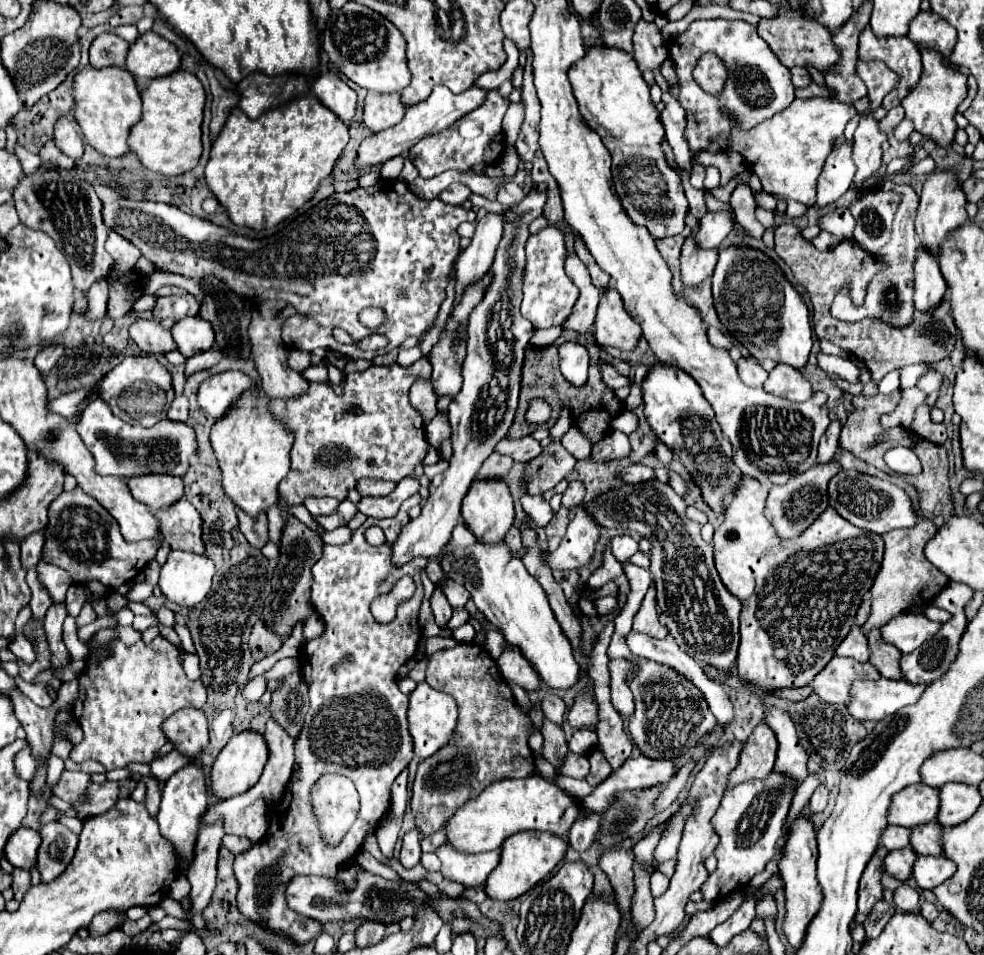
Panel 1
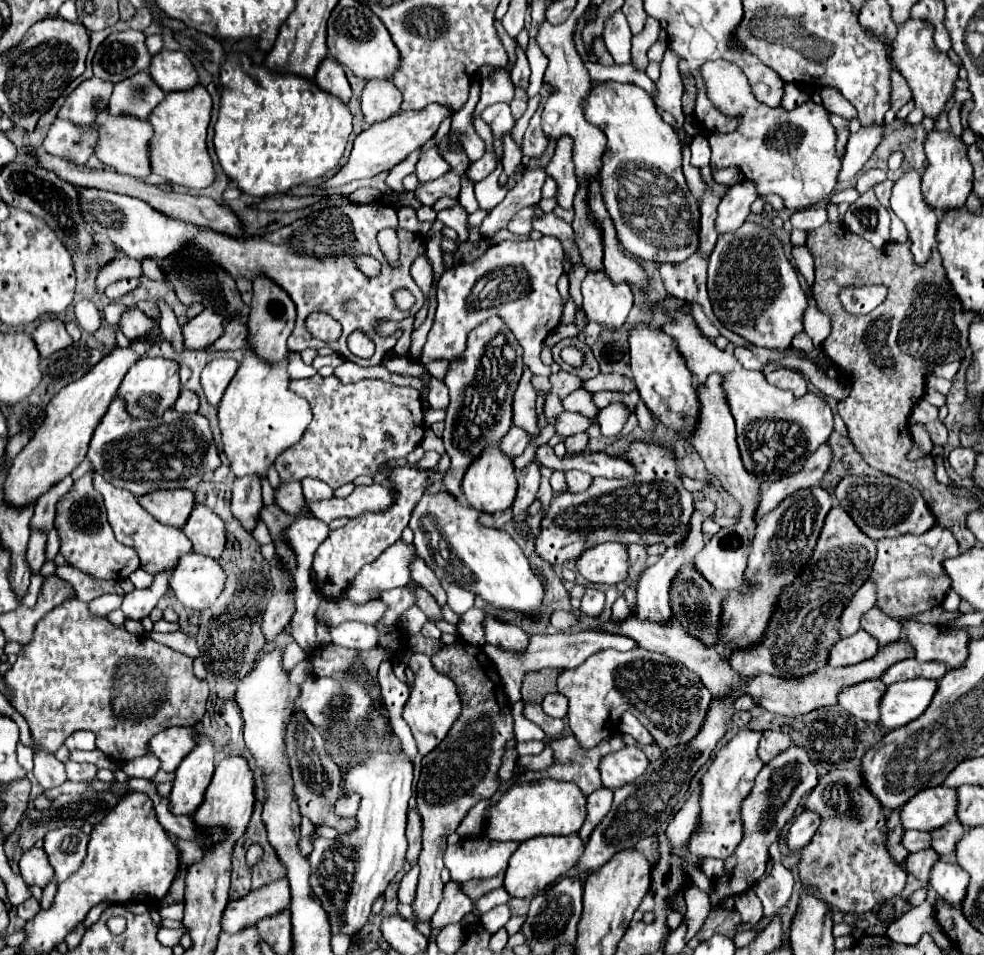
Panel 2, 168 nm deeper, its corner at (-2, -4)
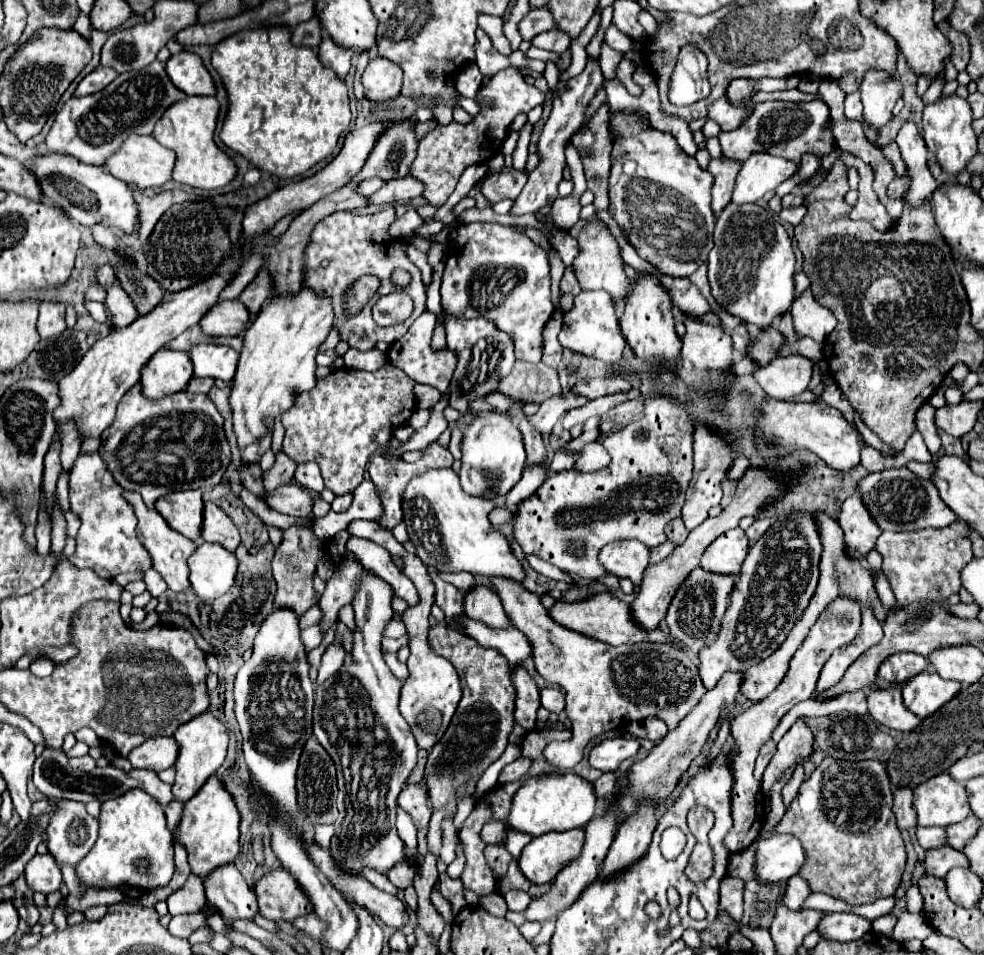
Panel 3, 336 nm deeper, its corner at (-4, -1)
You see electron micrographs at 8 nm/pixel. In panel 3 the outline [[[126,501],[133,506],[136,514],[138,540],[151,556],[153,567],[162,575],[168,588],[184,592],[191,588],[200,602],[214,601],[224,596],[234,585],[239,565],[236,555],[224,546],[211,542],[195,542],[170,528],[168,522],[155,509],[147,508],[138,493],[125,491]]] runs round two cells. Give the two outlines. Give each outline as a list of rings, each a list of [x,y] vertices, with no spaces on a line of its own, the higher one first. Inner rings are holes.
[[[125,491],[124,497],[126,501],[133,506],[134,513],[138,520],[138,540],[144,548],[148,550],[155,570],[162,575],[163,580],[165,580],[170,590],[174,592],[184,592],[190,589],[191,584],[189,582],[189,567],[187,561],[190,555],[196,550],[198,542],[190,540],[170,528],[168,522],[162,518],[158,511],[146,507],[146,504],[144,504],[143,499],[139,497],[138,493]]]
[[[200,541],[187,564],[191,590],[203,602],[221,598],[230,590],[239,561],[234,552],[224,546]]]

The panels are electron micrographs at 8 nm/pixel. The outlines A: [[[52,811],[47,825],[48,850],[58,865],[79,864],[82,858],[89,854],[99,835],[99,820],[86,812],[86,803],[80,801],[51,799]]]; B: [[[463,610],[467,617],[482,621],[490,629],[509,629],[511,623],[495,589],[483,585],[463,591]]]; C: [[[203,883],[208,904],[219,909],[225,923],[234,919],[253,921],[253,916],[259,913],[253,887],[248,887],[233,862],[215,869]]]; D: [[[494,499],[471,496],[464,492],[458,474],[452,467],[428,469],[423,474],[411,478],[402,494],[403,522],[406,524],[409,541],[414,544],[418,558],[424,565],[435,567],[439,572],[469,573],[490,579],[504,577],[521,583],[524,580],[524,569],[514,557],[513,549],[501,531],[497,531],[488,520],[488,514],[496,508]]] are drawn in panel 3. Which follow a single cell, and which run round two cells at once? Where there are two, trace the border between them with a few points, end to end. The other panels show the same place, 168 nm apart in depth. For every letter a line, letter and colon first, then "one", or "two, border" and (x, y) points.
A: one
B: one
C: one
D: one

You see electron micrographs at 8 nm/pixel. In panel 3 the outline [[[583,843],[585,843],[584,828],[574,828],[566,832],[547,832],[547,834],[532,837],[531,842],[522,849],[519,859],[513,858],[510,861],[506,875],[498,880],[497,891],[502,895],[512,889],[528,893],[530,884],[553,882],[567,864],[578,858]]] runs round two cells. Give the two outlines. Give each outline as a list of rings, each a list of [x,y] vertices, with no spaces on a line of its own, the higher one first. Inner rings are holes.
[[[574,828],[566,832],[547,832],[532,837],[522,849],[517,864],[530,884],[553,882],[567,864],[581,853],[585,843],[585,829]]]
[[[513,858],[510,861],[506,875],[498,880],[497,891],[502,895],[512,889],[528,893],[529,886],[528,878],[524,876],[522,870],[519,870],[517,859]]]

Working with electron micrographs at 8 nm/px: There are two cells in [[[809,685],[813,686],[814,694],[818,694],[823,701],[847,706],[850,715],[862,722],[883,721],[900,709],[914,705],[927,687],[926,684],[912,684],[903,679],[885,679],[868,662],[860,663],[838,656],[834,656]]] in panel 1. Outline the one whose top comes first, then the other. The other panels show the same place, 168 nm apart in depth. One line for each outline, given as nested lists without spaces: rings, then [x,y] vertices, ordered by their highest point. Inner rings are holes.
[[[834,656],[809,685],[823,701],[847,706],[855,681],[876,681],[880,677],[880,673],[868,662],[860,663],[851,658]]]
[[[880,677],[876,681],[855,681],[847,710],[858,721],[883,721],[906,706],[914,705],[926,690],[926,684],[912,684]]]

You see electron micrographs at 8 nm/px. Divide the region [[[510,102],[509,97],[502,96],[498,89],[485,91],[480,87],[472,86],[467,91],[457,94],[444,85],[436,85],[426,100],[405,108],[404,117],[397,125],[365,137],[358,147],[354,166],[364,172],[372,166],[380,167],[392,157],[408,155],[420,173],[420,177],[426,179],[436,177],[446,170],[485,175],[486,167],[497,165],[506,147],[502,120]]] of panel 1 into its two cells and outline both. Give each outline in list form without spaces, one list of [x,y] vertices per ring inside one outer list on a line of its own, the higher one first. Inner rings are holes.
[[[436,85],[429,97],[421,103],[411,105],[405,108],[404,117],[397,125],[372,133],[363,139],[358,147],[357,157],[354,160],[354,166],[361,171],[367,171],[372,166],[381,166],[392,157],[398,155],[407,156],[410,149],[421,141],[424,137],[440,133],[443,129],[448,129],[455,121],[466,113],[473,112],[486,98],[487,91],[480,87],[469,87],[463,93],[453,93],[444,85]]]
[[[498,89],[487,91],[486,98],[473,112],[466,113],[455,121],[448,129],[435,135],[429,135],[418,141],[408,154],[420,177],[430,179],[446,170],[476,173],[485,175],[489,165],[497,165],[500,155],[506,147],[502,131],[502,120],[508,110],[511,100],[502,96]]]

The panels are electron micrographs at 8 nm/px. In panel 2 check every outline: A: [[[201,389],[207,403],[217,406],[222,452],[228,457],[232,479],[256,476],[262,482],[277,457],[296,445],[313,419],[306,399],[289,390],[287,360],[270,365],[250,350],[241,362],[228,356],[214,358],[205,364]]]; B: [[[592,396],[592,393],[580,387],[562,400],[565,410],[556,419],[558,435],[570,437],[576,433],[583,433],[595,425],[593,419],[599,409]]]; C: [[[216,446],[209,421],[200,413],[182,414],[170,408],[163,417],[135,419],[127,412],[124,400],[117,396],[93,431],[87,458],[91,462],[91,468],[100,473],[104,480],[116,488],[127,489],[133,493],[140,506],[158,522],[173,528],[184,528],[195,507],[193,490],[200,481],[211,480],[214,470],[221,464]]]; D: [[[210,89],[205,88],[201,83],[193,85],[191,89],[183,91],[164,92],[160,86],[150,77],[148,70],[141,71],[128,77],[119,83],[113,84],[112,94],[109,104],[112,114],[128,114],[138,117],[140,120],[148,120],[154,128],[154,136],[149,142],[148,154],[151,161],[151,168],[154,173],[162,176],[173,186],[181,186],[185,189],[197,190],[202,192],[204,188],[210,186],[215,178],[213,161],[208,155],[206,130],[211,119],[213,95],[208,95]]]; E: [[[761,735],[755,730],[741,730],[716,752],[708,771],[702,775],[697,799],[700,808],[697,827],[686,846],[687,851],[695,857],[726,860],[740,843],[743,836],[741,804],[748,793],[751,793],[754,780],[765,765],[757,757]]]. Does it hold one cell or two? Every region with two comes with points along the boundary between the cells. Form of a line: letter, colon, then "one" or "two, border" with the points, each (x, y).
A: two, border (240, 362), (239, 367), (224, 390), (218, 406)
B: two, border (565, 410), (581, 412), (592, 419)
C: two, border (192, 490), (180, 487), (158, 488), (155, 491), (146, 492), (138, 498)
D: two, border (166, 92), (163, 98), (149, 112), (146, 117), (147, 119)
E: one

